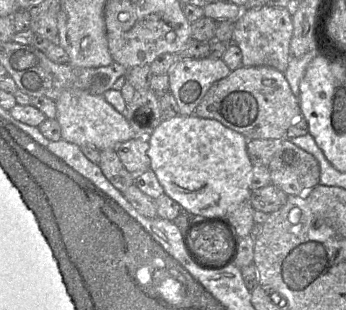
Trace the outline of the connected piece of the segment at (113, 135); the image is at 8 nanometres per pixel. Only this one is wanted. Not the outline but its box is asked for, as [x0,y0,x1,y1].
[55,89,135,151]

